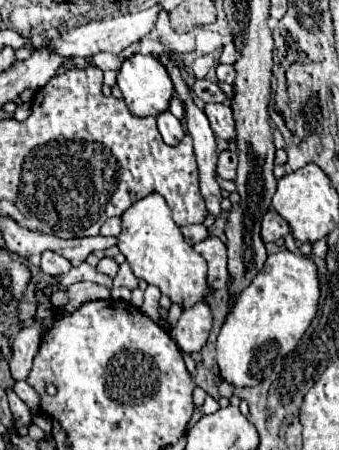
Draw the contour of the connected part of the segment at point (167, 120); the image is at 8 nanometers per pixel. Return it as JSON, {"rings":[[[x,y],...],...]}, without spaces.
{"rings":[[[171,111],[161,113],[161,115],[157,117],[157,125],[159,125],[159,133],[161,133],[163,141],[165,141],[169,147],[175,147],[175,145],[183,139],[183,135],[185,135],[185,129],[183,129],[181,121],[179,121],[177,117],[173,117]]]}

